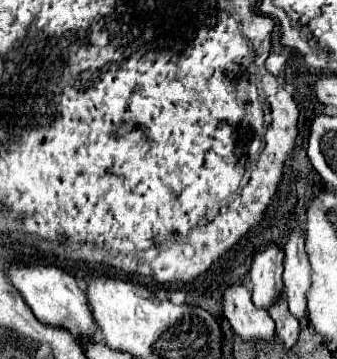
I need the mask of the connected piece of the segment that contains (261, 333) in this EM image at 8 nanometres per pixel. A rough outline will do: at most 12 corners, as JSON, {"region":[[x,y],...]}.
{"region":[[245,284],[225,288],[223,316],[243,340],[271,340],[275,322]]}

